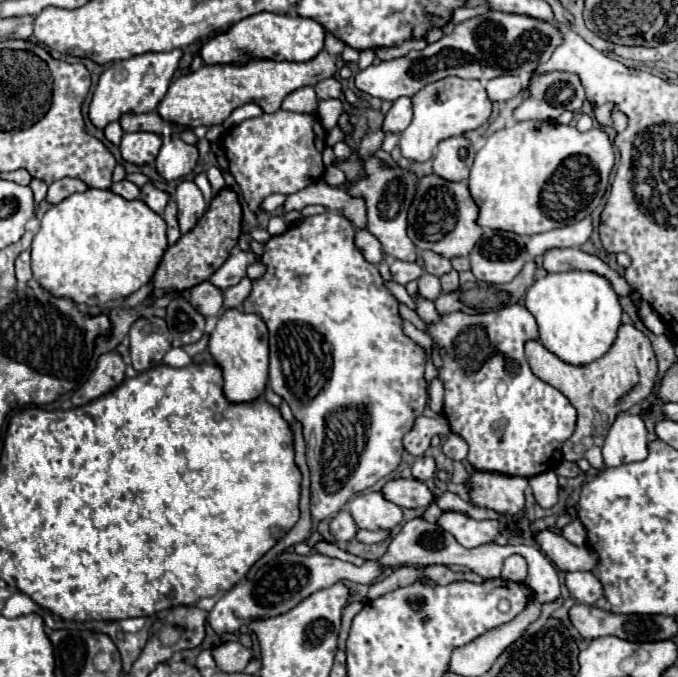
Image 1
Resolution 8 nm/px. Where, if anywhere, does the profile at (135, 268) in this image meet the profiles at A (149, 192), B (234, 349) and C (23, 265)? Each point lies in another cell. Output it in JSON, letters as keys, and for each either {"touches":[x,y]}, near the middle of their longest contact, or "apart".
{"A":{"touches":[149,207]},"B":"apart","C":{"touches":[31,265]}}

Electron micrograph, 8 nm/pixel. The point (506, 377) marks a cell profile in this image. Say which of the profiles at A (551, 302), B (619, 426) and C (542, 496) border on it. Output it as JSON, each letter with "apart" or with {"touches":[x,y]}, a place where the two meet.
{"A":{"touches":[533,317]},"B":"apart","C":{"touches":[540,473]}}

